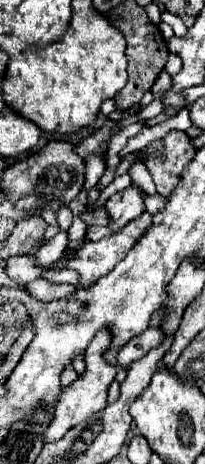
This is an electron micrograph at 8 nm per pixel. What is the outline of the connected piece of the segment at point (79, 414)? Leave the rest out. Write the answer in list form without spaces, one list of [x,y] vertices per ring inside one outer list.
[[[99,332],[93,342],[89,344],[87,348],[87,354],[85,354],[85,362],[87,362],[87,370],[83,376],[79,376],[79,380],[75,384],[71,384],[69,388],[63,388],[63,394],[61,394],[61,400],[57,402],[55,406],[55,416],[51,420],[51,424],[47,426],[45,434],[43,434],[43,444],[47,442],[57,442],[61,440],[73,426],[81,424],[83,420],[91,418],[93,414],[101,412],[105,406],[107,406],[107,390],[109,390],[109,384],[115,380],[115,374],[117,374],[117,368],[107,364],[101,356],[101,352],[107,348],[111,336],[107,332]]]

